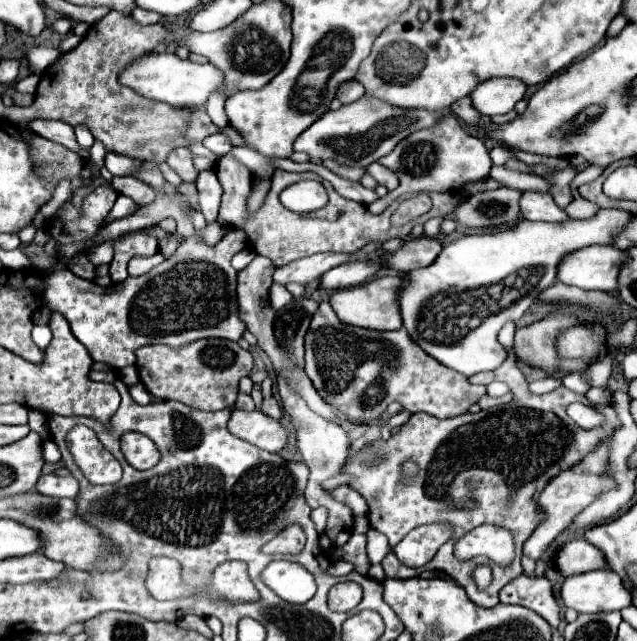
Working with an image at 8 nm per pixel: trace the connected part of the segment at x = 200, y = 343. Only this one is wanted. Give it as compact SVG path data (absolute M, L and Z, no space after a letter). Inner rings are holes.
M203 338L183 348L169 348L165 344L145 346L137 350L137 368L145 388L159 400L183 400L187 406L199 410L221 410L235 404L239 392L239 380L253 370L253 356L237 342L223 338ZM181 392L187 398L179 398Z

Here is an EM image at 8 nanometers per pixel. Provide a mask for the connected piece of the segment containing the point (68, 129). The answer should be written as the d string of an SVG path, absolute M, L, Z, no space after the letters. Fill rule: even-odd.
M31 120L27 126L29 126L31 132L35 132L43 138L49 138L57 144L67 146L69 150L75 150L83 158L89 158L89 152L79 148L79 144L75 140L75 134L73 134L73 126L69 126L65 122L59 122L59 120Z

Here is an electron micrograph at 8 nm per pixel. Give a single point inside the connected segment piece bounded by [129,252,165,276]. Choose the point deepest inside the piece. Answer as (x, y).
(137, 266)

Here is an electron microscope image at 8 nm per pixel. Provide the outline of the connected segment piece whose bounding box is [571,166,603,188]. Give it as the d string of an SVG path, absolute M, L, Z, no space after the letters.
M587 166L585 170L581 170L581 172L575 176L575 180L573 180L571 188L577 188L577 186L581 186L581 184L585 184L585 182L595 180L595 178L597 178L601 172L603 172L601 168L591 168L591 166Z

